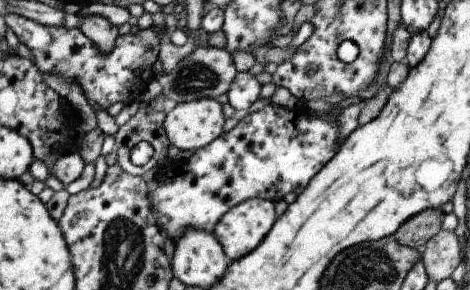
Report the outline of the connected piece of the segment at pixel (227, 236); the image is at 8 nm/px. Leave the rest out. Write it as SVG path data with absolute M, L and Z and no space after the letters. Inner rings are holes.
M247 198L221 216L214 236L230 262L252 252L276 222L274 201Z

